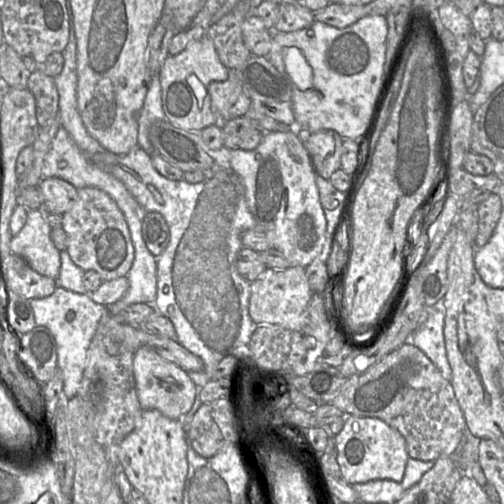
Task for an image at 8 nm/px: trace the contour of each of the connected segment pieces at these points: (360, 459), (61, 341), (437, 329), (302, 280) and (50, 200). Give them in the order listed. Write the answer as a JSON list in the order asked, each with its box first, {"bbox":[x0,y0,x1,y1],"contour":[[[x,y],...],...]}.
[{"bbox":[335,414,409,484],"contour":[[[345,414],[345,424],[335,435],[337,462],[343,479],[349,484],[366,483],[372,480],[403,479],[409,455],[405,438],[384,421],[373,417]]]},{"bbox":[28,287,108,400],"contour":[[[57,287],[48,297],[28,301],[36,326],[46,327],[55,339],[57,368],[63,375],[63,393],[70,400],[81,386],[89,346],[101,318],[108,314],[108,308],[94,302],[89,293],[78,294],[62,287]]]},{"bbox":[407,302,452,381],"contour":[[[442,302],[428,309],[428,317],[407,342],[419,348],[438,368],[442,377],[451,381],[452,372],[447,359],[444,341],[445,308]]]},{"bbox":[249,267,313,330],"contour":[[[305,267],[266,268],[251,282],[249,315],[256,324],[273,324],[290,330],[301,330],[308,324],[308,305],[312,296],[313,291],[308,283]]]},{"bbox":[38,178,78,214],"contour":[[[42,178],[38,186],[44,198],[45,213],[64,214],[78,197],[78,189],[61,178]]]}]

